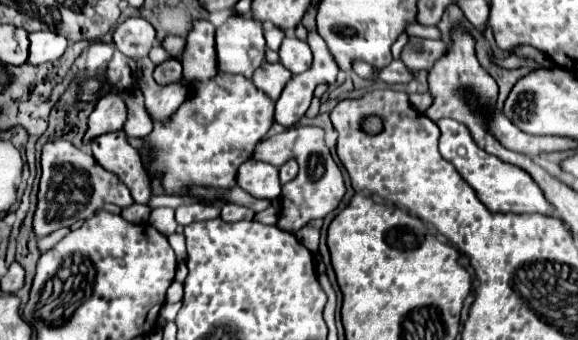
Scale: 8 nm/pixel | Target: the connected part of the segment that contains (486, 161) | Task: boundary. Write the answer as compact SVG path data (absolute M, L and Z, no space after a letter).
M440 119L438 127L440 127L440 153L442 153L442 157L456 167L456 171L476 191L478 199L490 211L552 215L552 205L546 201L544 193L534 183L534 179L530 179L530 175L526 171L522 171L520 167L504 163L504 161L496 159L494 155L486 153L484 149L480 149L474 143L474 139L464 123L460 123L456 119Z

